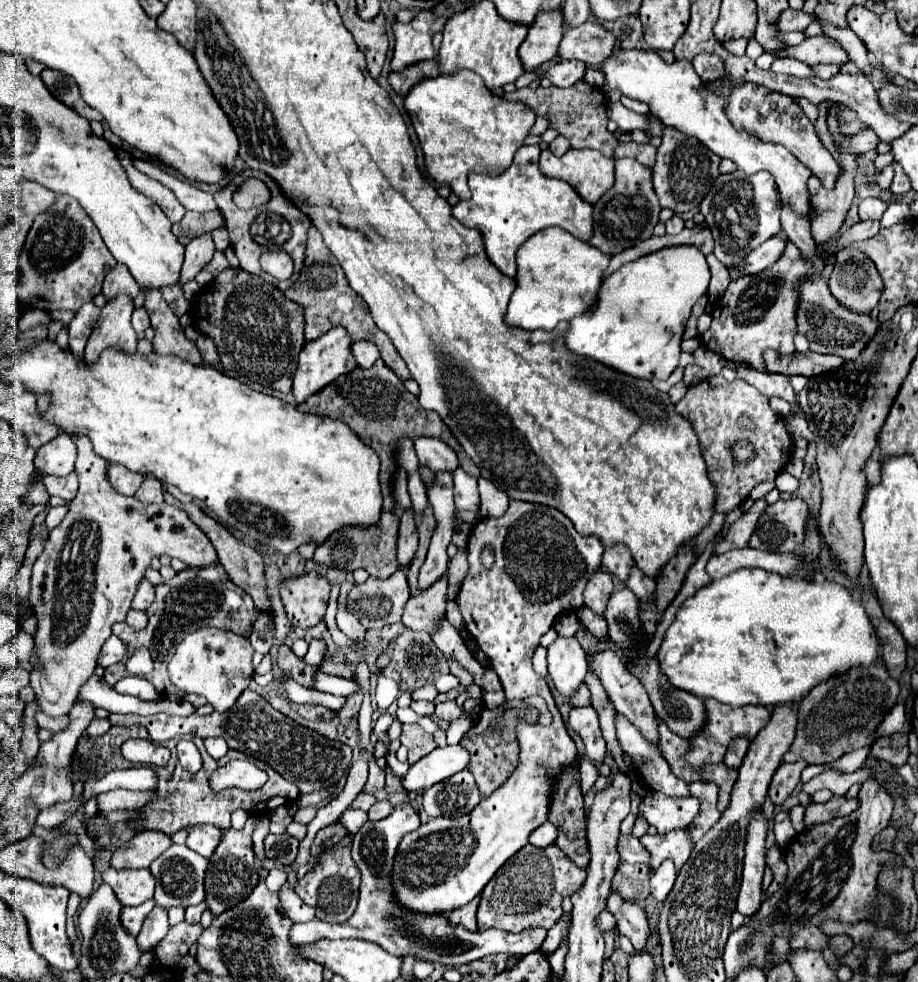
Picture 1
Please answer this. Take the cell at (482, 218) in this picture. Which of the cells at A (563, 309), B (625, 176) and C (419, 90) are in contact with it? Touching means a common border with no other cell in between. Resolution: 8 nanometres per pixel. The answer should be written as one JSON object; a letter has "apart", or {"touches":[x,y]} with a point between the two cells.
{"A":{"touches":[541,230]},"B":{"touches":[592,223]},"C":{"touches":[487,173]}}

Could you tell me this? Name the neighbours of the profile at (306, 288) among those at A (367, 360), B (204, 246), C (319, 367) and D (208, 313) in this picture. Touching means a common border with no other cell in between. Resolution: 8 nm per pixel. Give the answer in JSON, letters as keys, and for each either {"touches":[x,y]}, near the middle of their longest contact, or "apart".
{"A":{"touches":[370,342]},"B":"apart","C":{"touches":[329,330]},"D":{"touches":[303,313]}}

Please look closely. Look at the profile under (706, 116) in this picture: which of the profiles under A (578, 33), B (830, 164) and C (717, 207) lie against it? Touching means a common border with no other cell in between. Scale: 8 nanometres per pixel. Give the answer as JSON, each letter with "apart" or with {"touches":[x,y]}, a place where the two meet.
{"A":{"touches":[608,57]},"B":{"touches":[766,140]},"C":{"touches":[770,174]}}

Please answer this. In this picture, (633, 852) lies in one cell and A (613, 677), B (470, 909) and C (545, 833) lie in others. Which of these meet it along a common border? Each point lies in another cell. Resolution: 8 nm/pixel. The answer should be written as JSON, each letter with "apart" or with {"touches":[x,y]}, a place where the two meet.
{"A":"apart","B":"apart","C":"apart"}

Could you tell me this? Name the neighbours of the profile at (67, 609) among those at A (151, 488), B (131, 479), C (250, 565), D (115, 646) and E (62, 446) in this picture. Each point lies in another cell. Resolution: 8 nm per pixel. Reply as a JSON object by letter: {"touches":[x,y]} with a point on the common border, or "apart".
{"A":{"touches":[146,502]},"B":{"touches":[112,486]},"C":{"touches":[196,526]},"D":{"touches":[101,648]},"E":{"touches":[76,455]}}

